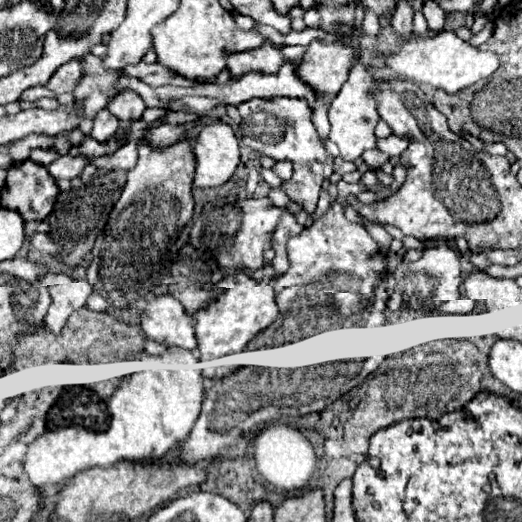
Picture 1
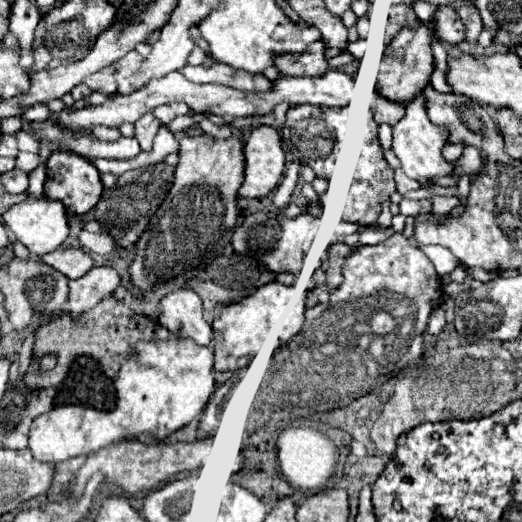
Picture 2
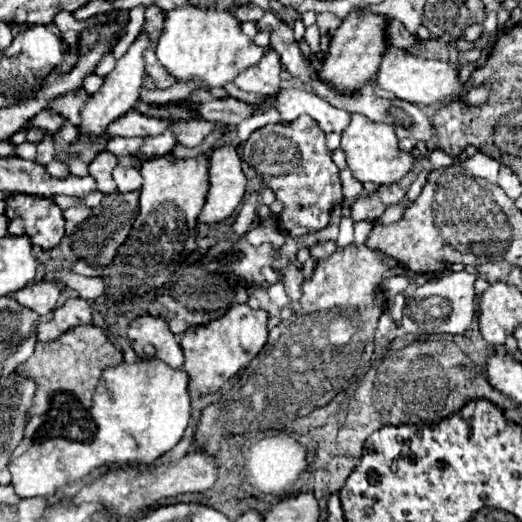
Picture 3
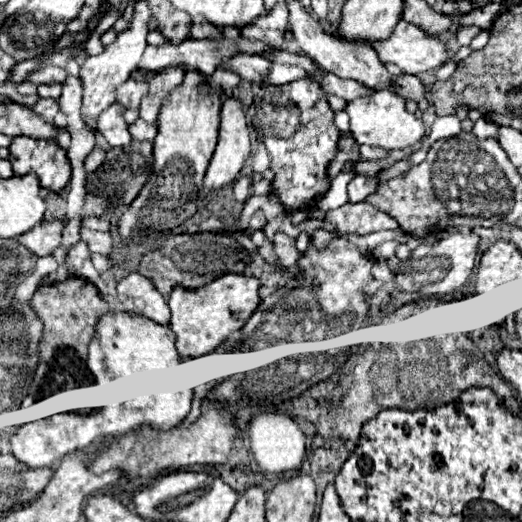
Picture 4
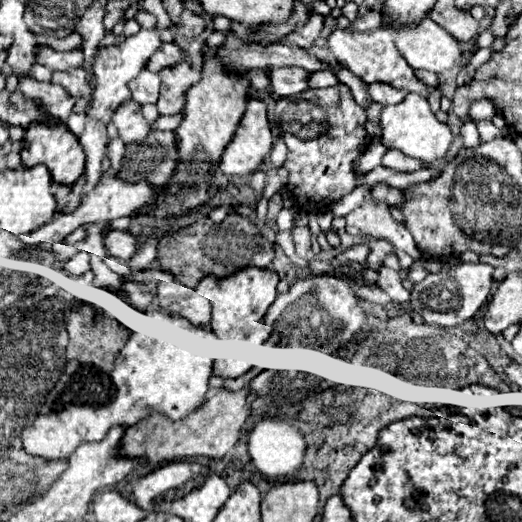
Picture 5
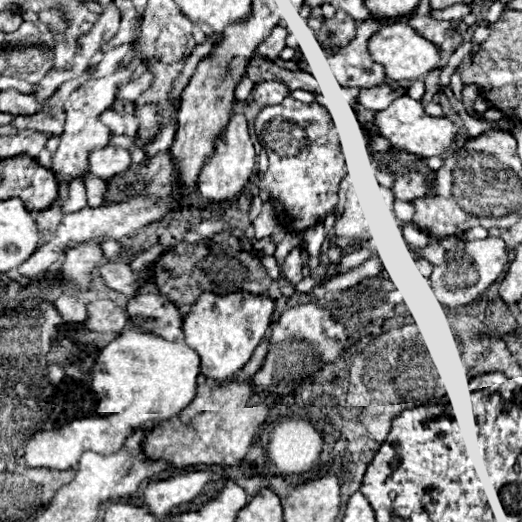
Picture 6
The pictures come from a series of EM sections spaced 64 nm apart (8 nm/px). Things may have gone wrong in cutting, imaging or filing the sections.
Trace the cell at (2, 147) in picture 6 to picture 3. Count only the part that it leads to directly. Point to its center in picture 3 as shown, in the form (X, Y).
(45, 149)

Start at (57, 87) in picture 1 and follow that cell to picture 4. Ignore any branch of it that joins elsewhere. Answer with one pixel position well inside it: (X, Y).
(44, 75)

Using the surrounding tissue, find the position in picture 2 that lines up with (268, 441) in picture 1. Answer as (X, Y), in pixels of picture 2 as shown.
(293, 439)

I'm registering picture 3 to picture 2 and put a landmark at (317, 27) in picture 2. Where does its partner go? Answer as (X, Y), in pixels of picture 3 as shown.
(270, 44)

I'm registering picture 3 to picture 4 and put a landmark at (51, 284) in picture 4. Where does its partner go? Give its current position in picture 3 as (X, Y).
(52, 337)

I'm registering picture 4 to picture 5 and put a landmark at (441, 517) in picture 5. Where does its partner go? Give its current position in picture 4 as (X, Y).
(424, 521)

